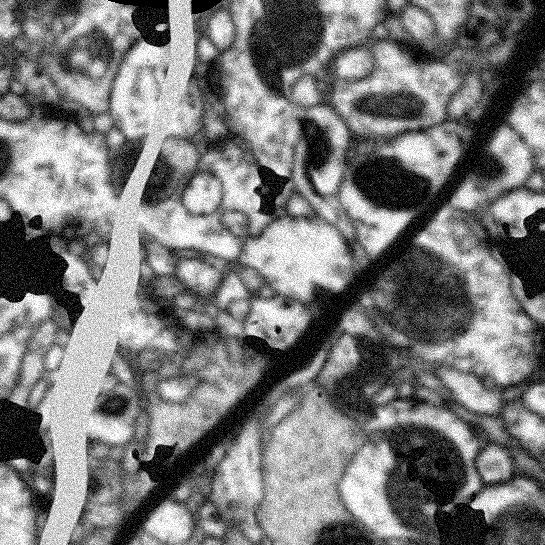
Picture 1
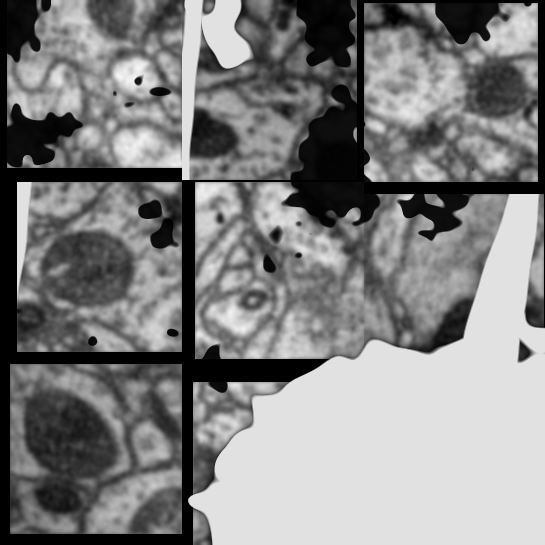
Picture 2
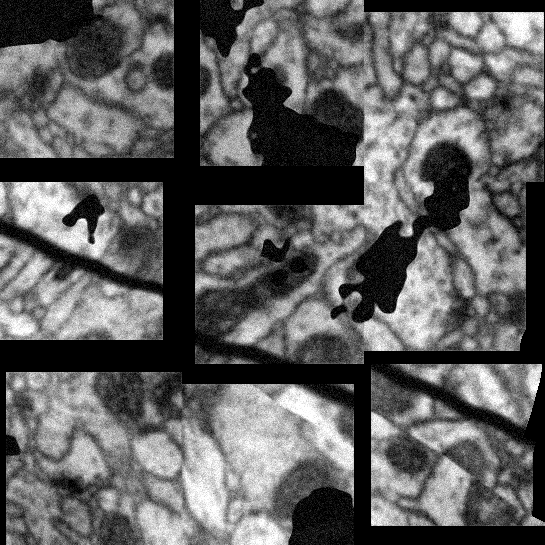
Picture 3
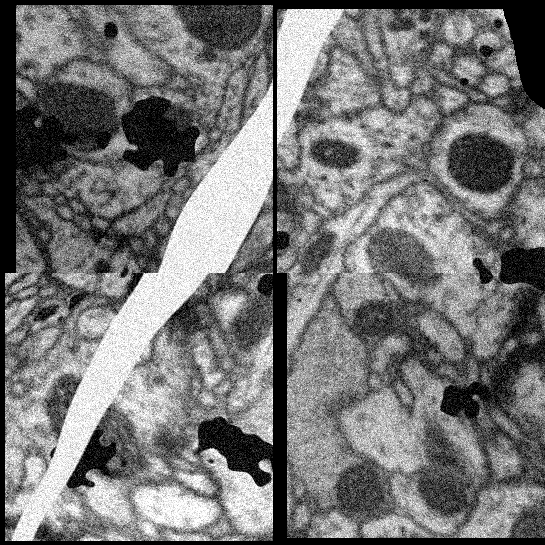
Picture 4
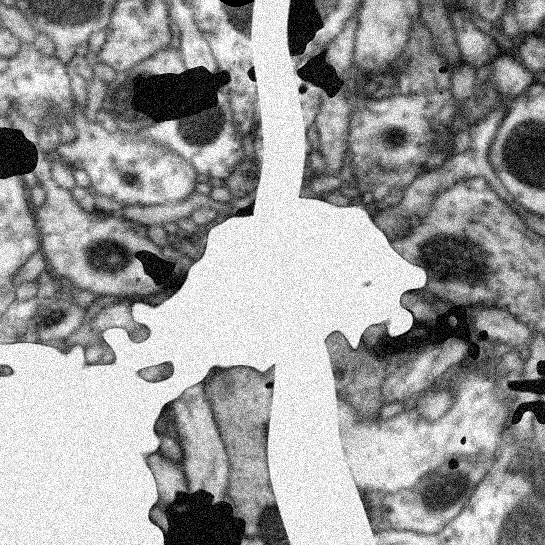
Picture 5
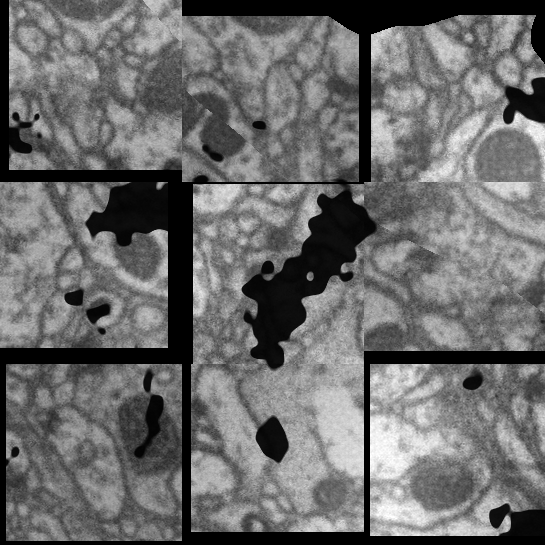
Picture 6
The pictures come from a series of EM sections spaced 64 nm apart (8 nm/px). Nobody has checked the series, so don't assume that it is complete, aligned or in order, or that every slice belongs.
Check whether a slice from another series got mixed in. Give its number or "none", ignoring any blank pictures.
none

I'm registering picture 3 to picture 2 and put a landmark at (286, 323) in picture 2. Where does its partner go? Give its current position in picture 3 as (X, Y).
(86, 290)

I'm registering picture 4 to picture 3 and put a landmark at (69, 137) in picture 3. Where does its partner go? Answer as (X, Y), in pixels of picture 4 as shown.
(86, 208)

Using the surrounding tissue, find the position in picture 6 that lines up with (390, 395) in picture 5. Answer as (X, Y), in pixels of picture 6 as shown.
(375, 392)

